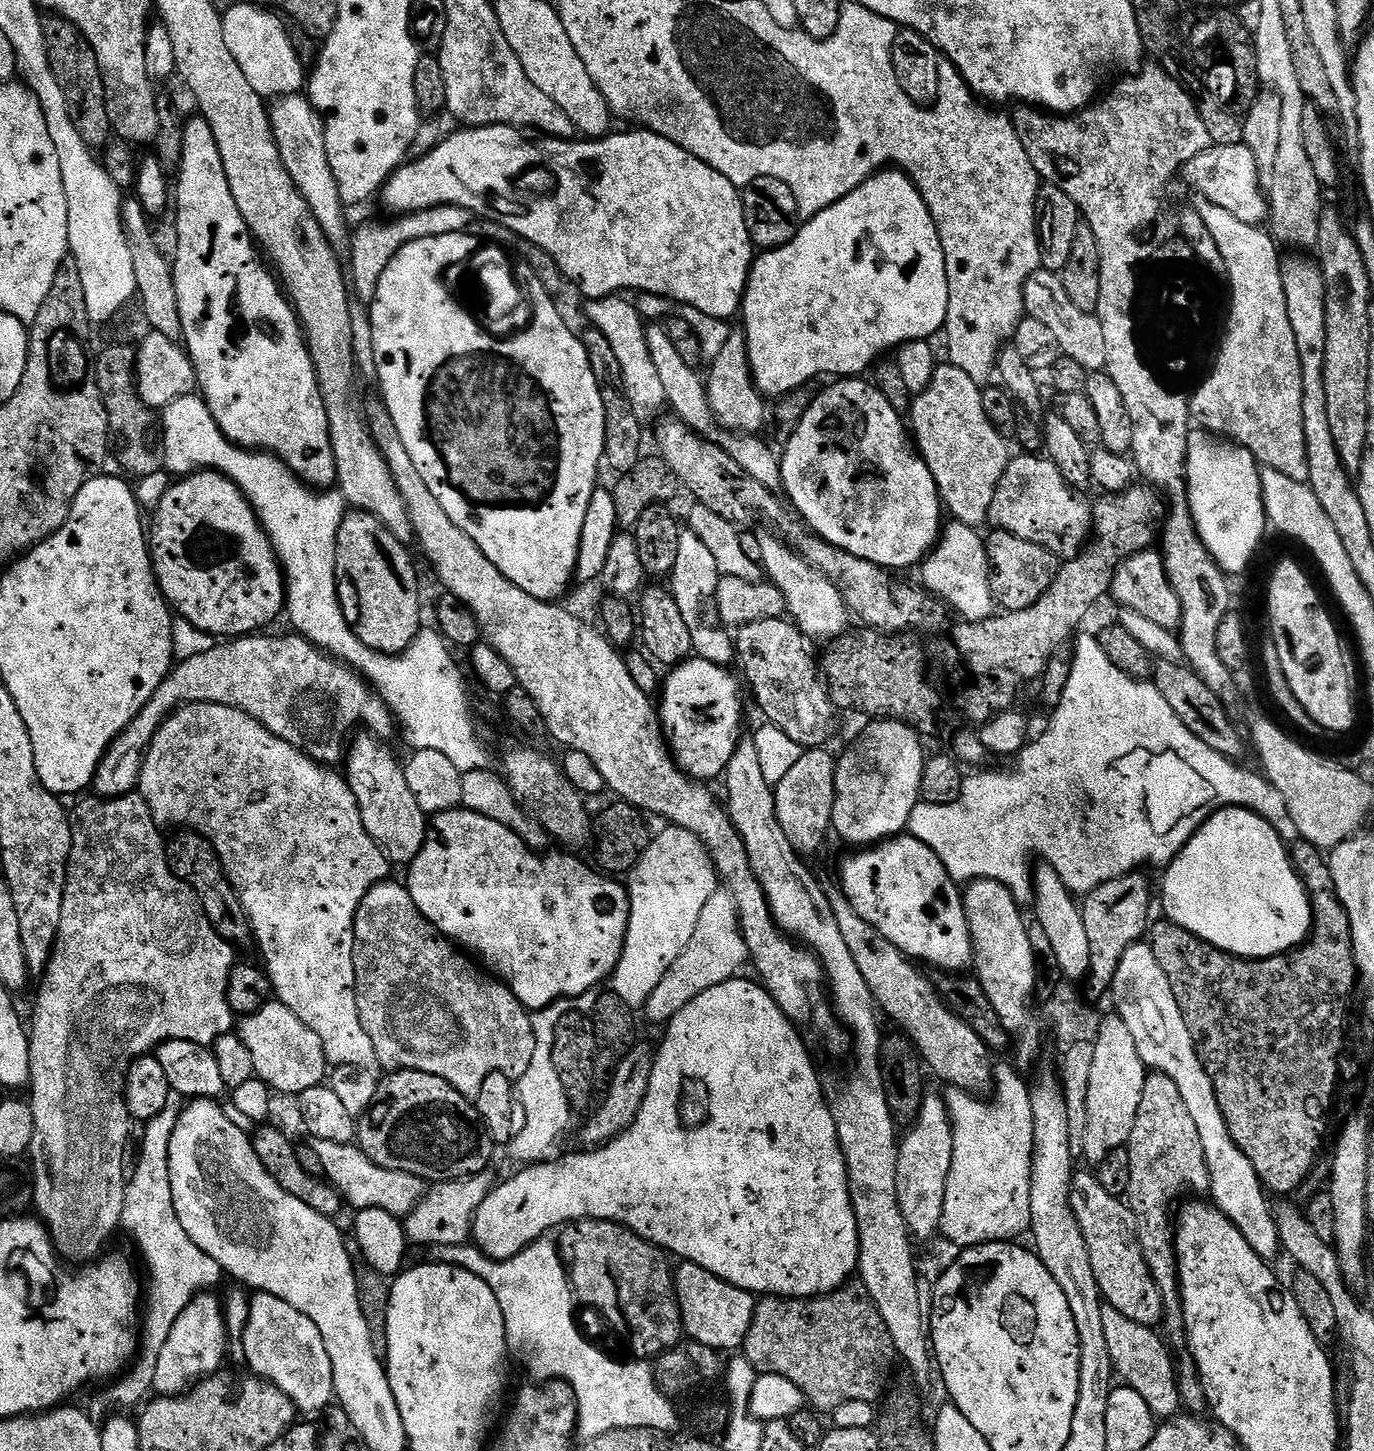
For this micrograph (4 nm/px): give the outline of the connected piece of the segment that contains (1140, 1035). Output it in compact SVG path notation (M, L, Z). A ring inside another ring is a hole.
M1137 942L1124 951L1112 979L1111 996L1116 1003L1115 1015L1126 1022L1145 1069L1169 1076L1174 1086L1178 1086L1178 1094L1182 1094L1182 1102L1186 1102L1190 1118L1194 1118L1198 1138L1202 1138L1206 1166L1210 1170L1211 1199L1242 1232L1242 1238L1254 1246L1254 1254L1266 1261L1275 1261L1275 1256L1279 1257L1282 1249L1276 1217L1270 1204L1268 1208L1266 1189L1260 1183L1254 1166L1250 1166L1250 1158L1238 1150L1230 1138L1230 1130L1226 1130L1226 1118L1222 1118L1214 1086L1198 1058L1194 1038L1190 1038L1190 1030L1186 1030L1186 1018L1182 1018L1182 1010L1178 1010L1174 990L1170 990L1170 982L1162 966L1158 966L1158 958L1154 958L1151 943Z

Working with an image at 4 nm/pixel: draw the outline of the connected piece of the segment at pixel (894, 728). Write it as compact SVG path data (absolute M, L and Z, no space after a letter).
M876 718L860 732L860 737L845 750L844 753L839 753L836 761L836 777L834 778L834 804L832 810L832 826L831 831L836 832L845 840L848 844L856 844L852 846L871 846L873 844L879 844L882 840L890 840L894 836L901 835L907 829L908 819L913 810L916 809L916 805L921 803L920 799L920 772L924 769L924 761L926 759L926 751L920 745L921 737L910 726L906 726L902 722L897 720L889 720L887 718Z

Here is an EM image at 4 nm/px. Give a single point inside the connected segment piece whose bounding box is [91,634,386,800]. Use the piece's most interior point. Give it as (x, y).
(304, 696)

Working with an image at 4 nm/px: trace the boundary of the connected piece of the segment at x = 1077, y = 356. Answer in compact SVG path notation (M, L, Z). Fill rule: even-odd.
M1037 270L1024 283L1024 311L1031 319L1050 326L1054 342L1058 342L1061 356L1069 356L1091 374L1106 369L1106 338L1102 335L1102 322L1095 312L1078 310L1066 295L1059 275L1054 272Z

